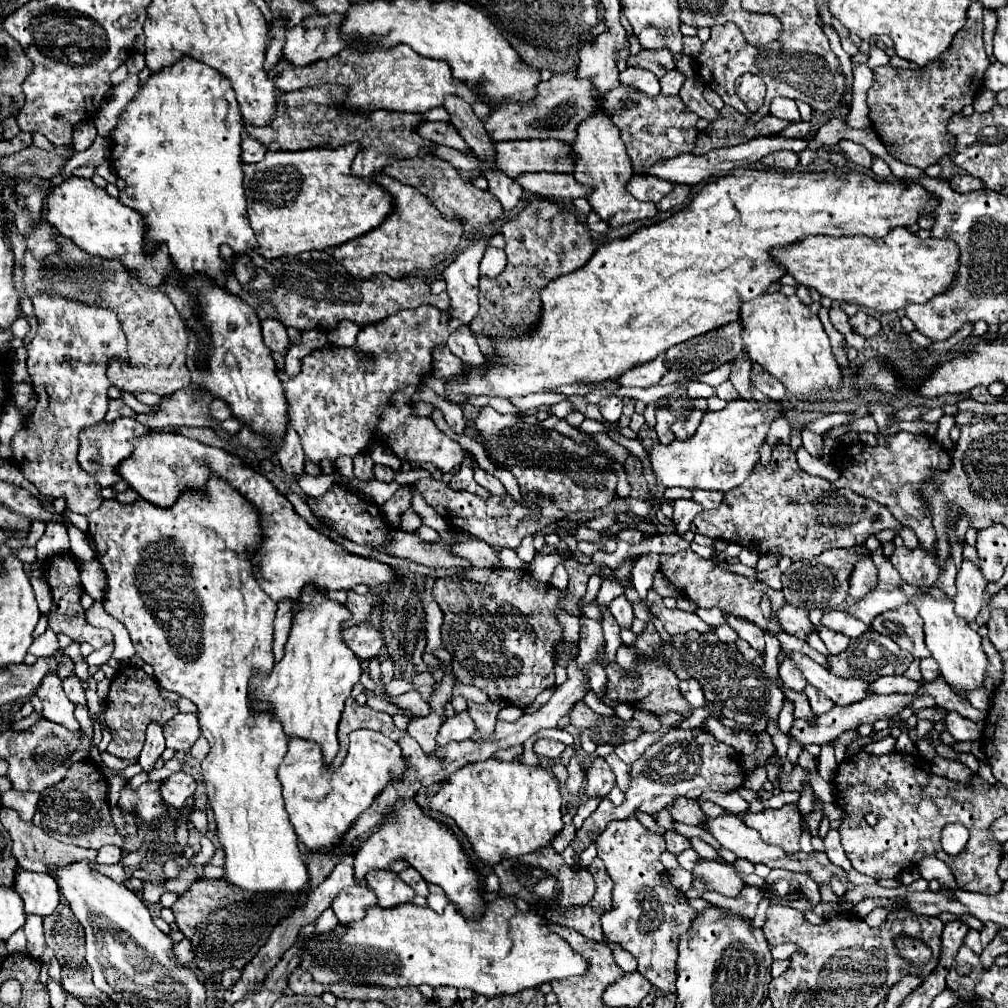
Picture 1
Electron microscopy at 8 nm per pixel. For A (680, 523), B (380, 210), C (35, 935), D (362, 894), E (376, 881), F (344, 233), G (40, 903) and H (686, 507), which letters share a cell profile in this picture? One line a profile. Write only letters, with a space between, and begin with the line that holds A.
A H
B F
C
D
E
G

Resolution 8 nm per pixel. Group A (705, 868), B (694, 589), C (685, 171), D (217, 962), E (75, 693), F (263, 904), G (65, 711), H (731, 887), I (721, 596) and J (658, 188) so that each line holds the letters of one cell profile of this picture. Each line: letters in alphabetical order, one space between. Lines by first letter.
A H
B I
C
D F
E
G
J

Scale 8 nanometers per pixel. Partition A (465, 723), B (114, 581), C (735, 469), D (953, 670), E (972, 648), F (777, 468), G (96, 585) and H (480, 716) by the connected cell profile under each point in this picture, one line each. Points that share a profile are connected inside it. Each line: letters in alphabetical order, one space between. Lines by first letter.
A
B
C
D E
F
G
H

